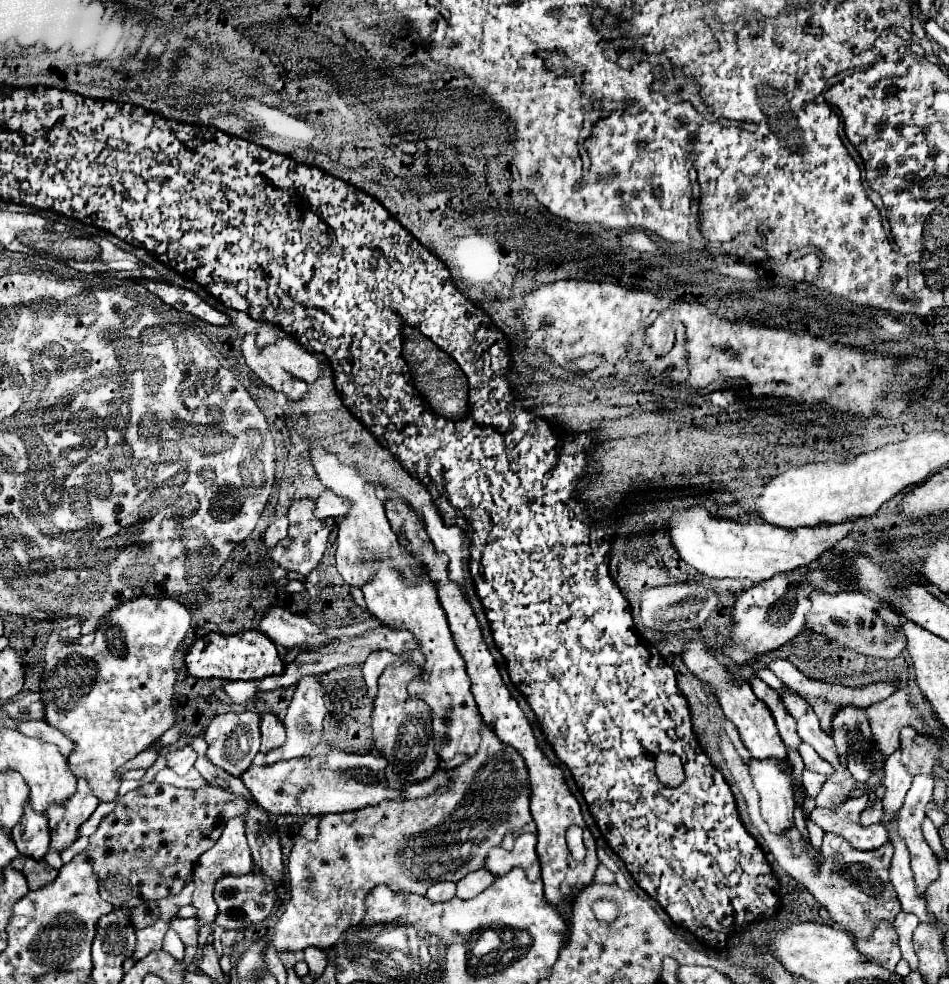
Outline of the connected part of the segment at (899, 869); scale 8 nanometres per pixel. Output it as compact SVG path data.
M887 829L887 831L889 831L889 843L895 849L889 877L899 895L903 911L917 915L919 921L929 921L929 915L925 911L925 899L919 897L919 893L915 889L915 879L913 879L913 873L909 867L909 853L907 853L905 841L897 833L891 833L891 829Z

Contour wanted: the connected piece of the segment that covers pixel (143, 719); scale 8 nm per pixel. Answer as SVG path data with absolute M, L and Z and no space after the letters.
M137 597L131 599L127 603L123 603L121 607L109 611L97 625L97 629L89 635L81 633L83 627L83 619L79 617L67 617L67 619L59 619L53 633L49 635L47 647L45 647L45 671L43 671L43 681L41 681L41 697L45 703L45 719L49 725L63 729L63 733L75 743L75 751L73 751L73 773L77 777L85 777L89 781L89 785L95 787L95 797L99 801L113 801L117 797L119 785L121 785L121 777L117 777L117 769L127 763L129 759L133 759L137 753L145 751L153 741L157 741L173 723L175 723L175 711L173 711L173 687L177 681L177 669L173 667L175 663L175 655L179 651L179 645L185 637L185 633L189 631L189 611L175 599L167 599L167 597Z

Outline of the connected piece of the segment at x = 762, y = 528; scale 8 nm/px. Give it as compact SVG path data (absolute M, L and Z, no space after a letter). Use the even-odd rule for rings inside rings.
M693 507L673 515L669 537L673 539L673 545L679 551L681 559L695 567L699 573L715 579L729 577L759 583L783 571L787 573L817 561L825 551L833 549L837 541L851 535L851 531L853 521L845 521L839 525L783 529L767 525L765 521L737 523L729 519L713 519L705 507Z

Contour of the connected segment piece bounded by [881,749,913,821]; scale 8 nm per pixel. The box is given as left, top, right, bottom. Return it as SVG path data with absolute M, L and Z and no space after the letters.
M897 749L885 761L885 777L883 777L885 795L881 797L881 803L885 809L883 817L887 817L887 821L891 821L891 817L895 817L895 813L901 809L905 793L911 787L911 779L913 777L901 765L901 749Z

